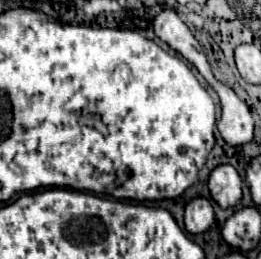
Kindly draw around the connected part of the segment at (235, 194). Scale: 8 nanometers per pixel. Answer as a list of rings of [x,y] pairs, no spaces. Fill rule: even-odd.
[[[218,165],[212,169],[208,179],[212,199],[220,207],[234,207],[242,199],[242,179],[232,165]]]

